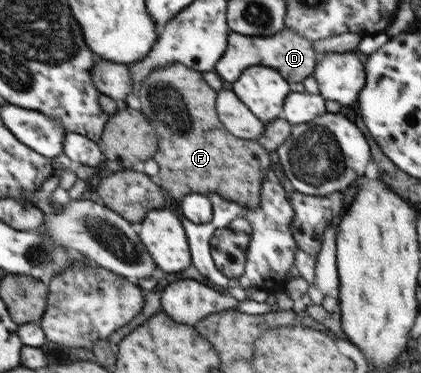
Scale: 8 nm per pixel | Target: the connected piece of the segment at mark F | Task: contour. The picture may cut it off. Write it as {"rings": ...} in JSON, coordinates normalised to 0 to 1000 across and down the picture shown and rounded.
{"rings":[[[418,166],[371,182],[344,209],[325,252],[335,273],[335,298],[352,314],[375,365],[375,402],[363,424],[378,442],[378,461],[361,477],[371,493],[390,512],[397,509],[423,550],[444,520],[475,517],[494,525],[499,512],[508,512],[527,531],[546,534],[565,550],[613,555],[622,539],[618,520],[622,485],[646,475],[639,408],[610,378],[575,375],[537,346],[513,300],[515,244],[485,217],[482,198]]]}

